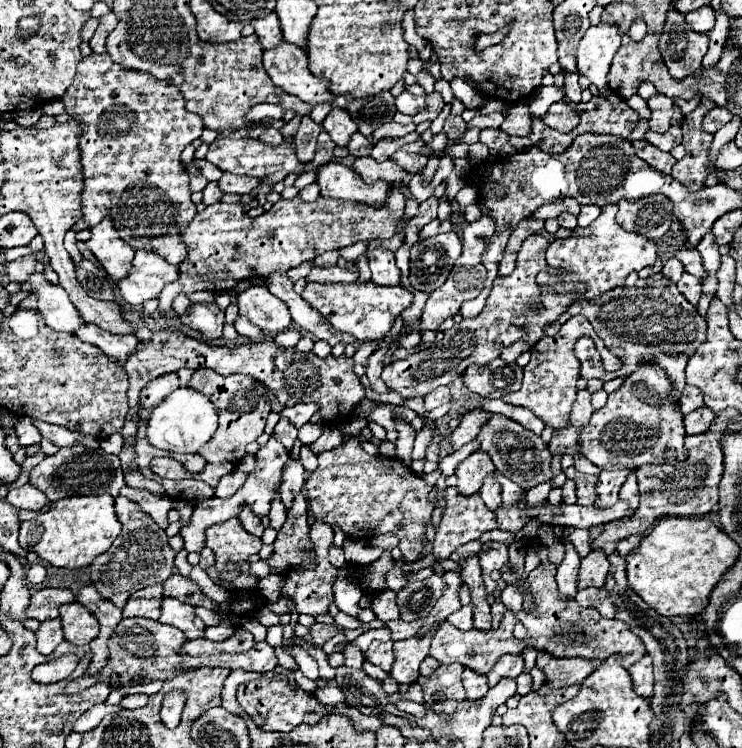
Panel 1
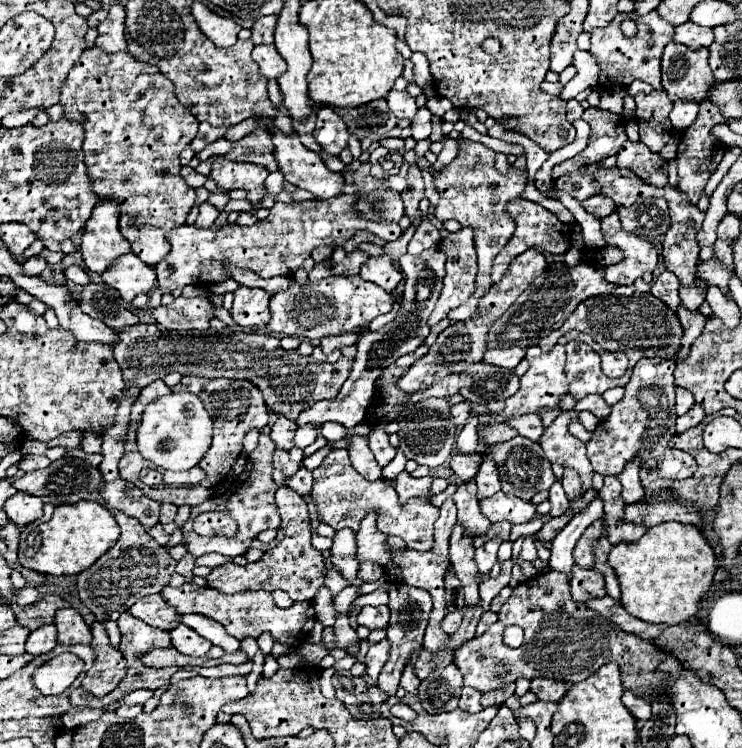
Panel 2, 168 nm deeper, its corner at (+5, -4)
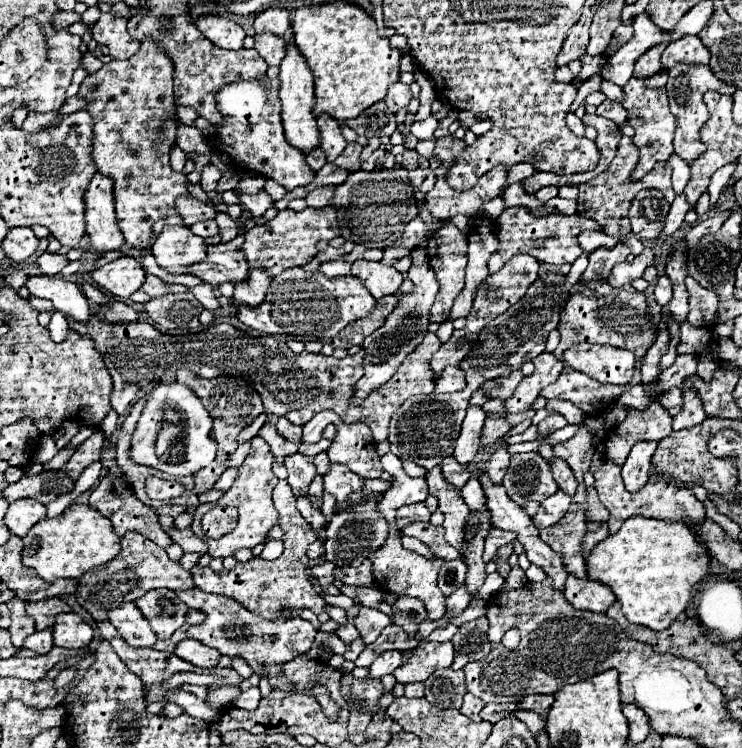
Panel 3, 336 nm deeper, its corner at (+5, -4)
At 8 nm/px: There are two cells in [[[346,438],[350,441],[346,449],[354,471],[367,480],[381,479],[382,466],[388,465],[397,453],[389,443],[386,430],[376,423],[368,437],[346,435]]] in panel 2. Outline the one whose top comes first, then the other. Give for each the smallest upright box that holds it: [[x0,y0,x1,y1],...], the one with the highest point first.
[[368,423,397,466],[346,435,382,480]]

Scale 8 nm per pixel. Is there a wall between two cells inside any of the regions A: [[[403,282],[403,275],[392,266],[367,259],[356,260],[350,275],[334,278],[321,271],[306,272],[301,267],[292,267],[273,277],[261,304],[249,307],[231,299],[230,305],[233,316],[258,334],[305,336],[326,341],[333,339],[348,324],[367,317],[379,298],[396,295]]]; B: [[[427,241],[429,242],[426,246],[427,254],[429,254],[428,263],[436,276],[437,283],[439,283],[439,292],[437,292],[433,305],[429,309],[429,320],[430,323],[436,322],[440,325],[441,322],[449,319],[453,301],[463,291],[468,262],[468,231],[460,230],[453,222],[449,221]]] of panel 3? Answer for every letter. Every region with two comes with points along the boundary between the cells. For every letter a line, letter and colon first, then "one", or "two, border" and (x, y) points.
A: two, border (350, 275), (354, 275), (375, 300)
B: one

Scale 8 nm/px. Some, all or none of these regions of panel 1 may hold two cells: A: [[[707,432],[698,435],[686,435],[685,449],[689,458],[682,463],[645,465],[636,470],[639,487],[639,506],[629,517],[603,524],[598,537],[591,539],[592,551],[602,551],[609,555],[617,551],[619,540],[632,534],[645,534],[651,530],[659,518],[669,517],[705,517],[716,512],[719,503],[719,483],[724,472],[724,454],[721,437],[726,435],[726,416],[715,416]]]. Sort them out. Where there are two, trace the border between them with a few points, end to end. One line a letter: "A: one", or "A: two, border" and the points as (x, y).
A: one

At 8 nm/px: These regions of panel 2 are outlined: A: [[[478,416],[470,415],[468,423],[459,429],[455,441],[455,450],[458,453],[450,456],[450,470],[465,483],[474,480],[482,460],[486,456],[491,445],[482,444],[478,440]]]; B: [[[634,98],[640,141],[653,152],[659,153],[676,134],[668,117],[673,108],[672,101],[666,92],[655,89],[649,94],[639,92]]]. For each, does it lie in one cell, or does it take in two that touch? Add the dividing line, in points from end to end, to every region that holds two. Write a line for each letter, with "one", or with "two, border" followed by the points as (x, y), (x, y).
A: two, border (458, 453), (478, 451), (484, 456)
B: one

